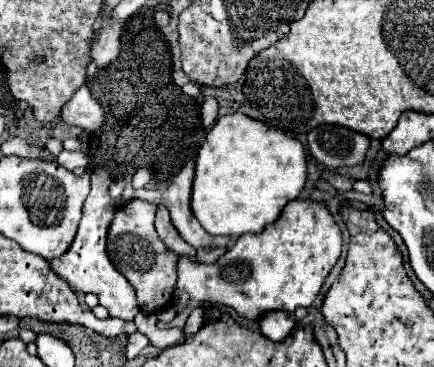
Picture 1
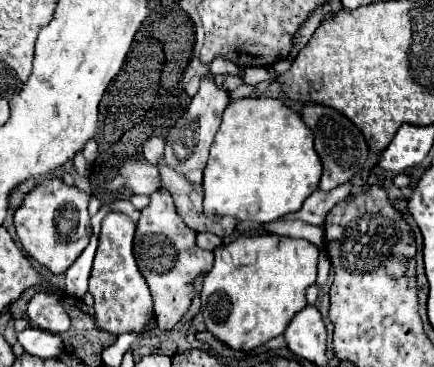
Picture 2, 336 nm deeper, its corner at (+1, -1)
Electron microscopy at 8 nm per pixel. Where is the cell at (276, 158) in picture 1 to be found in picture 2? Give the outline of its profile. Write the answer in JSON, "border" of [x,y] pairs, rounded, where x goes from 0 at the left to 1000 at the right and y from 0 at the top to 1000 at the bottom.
{"border":[[[548,270],[516,302],[512,341],[484,401],[484,433],[470,460],[470,580],[479,591],[535,586],[548,602],[622,608],[650,586],[682,580],[714,526],[733,515],[737,477],[742,439],[724,411],[724,362],[682,302],[673,302],[645,270]]]}

